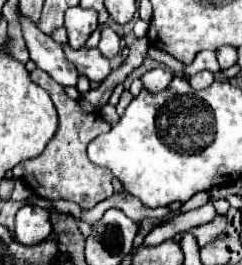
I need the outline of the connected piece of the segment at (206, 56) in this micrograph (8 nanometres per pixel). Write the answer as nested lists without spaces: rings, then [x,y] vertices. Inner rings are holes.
[[[202,50],[196,60],[192,64],[186,66],[186,74],[192,76],[192,74],[198,74],[200,70],[210,70],[210,72],[220,72],[220,66],[218,66],[218,60],[216,60],[216,54],[212,50]]]

